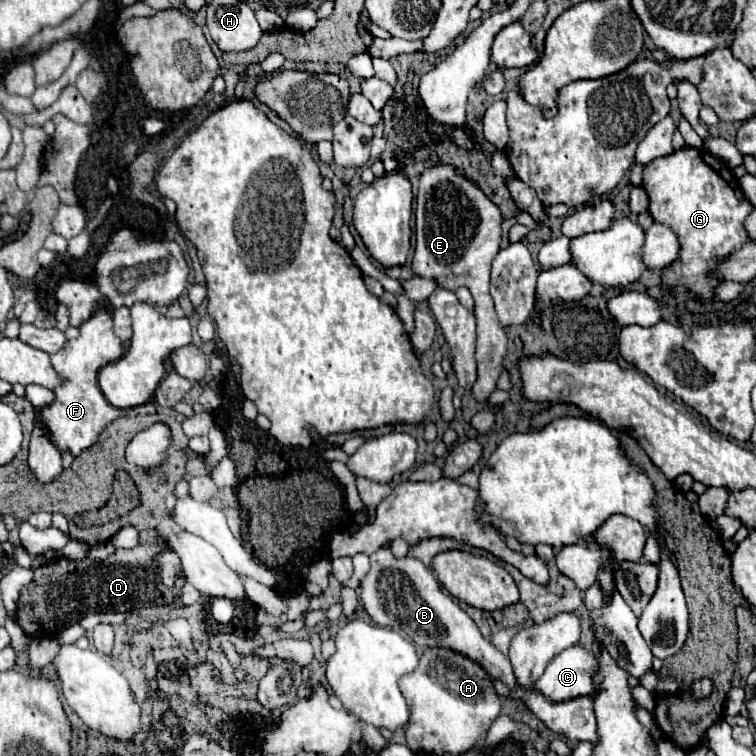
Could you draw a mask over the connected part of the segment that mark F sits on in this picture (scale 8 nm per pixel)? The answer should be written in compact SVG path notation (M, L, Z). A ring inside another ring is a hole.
M101 308L93 318L83 322L87 326L81 328L81 336L75 340L69 340L59 352L51 354L51 366L59 376L65 378L63 384L59 384L53 394L55 400L43 408L35 408L35 416L39 424L47 430L49 440L59 448L61 454L69 452L73 458L83 454L89 446L97 442L97 436L105 430L109 422L121 416L137 416L137 414L155 414L155 402L145 402L141 406L131 408L115 408L107 402L99 388L99 368L103 368L109 362L115 362L123 356L125 348L123 342L113 334L113 318L107 308Z

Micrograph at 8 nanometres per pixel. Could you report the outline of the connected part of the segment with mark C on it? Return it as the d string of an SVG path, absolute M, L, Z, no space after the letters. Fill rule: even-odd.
M575 644L563 650L557 658L553 658L545 674L535 682L535 690L551 702L591 696L597 690L591 678L595 672L595 654Z

